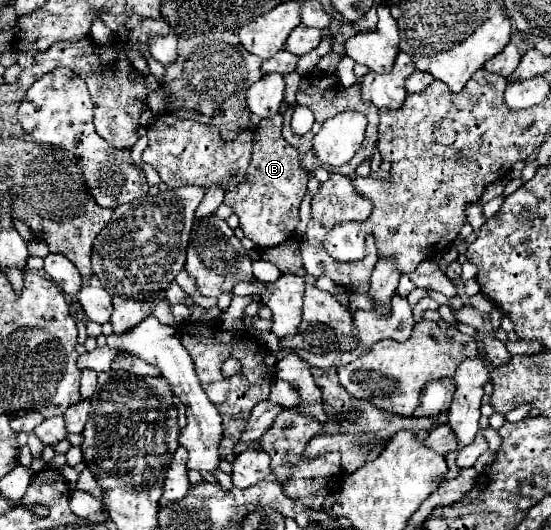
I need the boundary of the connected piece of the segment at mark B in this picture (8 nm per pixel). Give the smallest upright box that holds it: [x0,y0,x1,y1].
[223,114,309,248]

